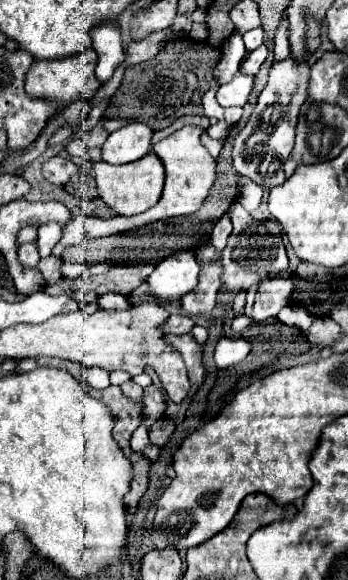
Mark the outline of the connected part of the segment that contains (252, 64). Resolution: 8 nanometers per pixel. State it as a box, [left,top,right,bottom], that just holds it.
[240,45,270,75]

